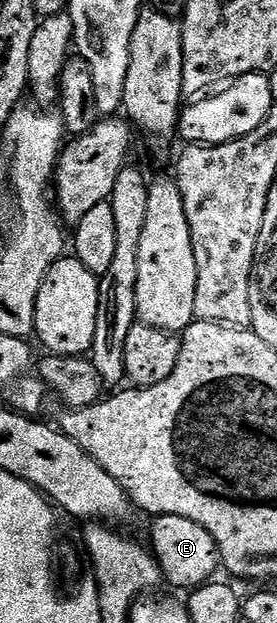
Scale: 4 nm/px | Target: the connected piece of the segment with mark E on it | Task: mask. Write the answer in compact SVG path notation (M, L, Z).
M166 513L154 516L152 521L148 544L151 546L153 556L161 565L162 578L168 584L170 581L177 589L192 591L218 576L222 568L219 547L215 539L211 539L211 531L207 531L207 527L199 527L199 523L191 523L191 519L183 519L183 515Z

